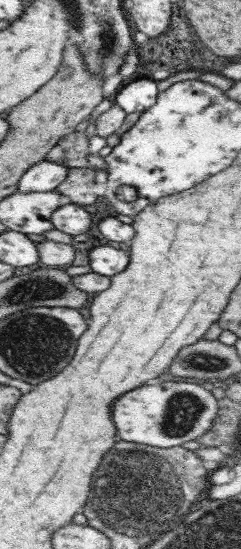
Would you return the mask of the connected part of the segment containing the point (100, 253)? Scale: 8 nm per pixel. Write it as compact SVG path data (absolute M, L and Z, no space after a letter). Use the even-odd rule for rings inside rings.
M96 246L90 250L89 266L99 274L112 277L126 270L130 263L130 253L113 246Z

